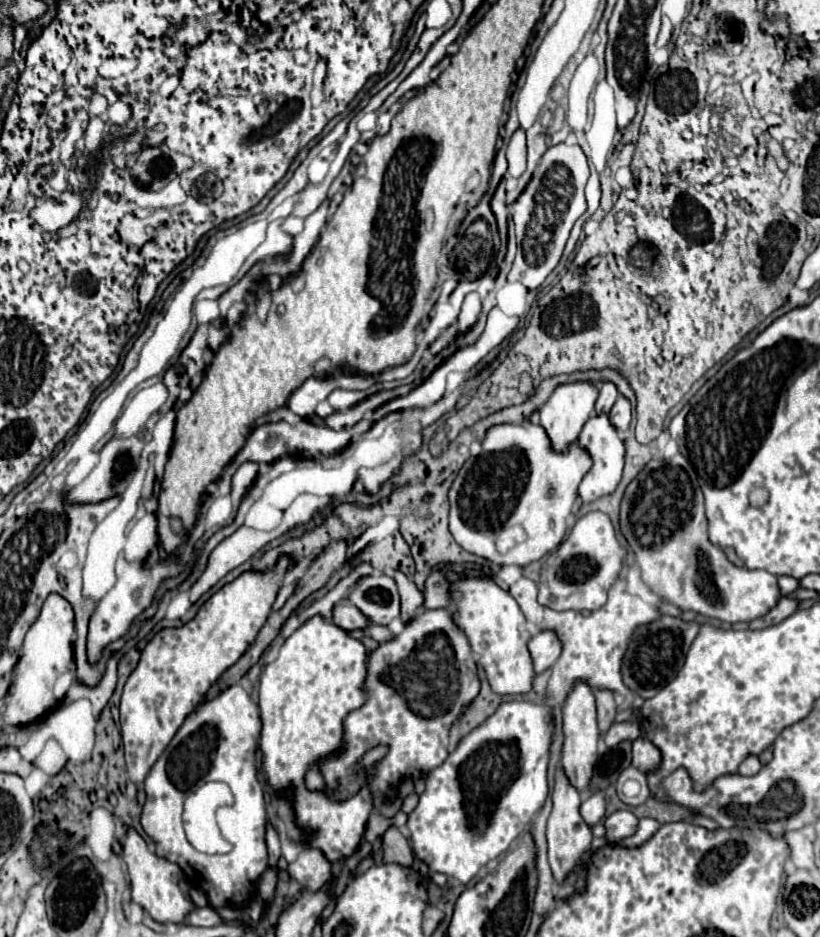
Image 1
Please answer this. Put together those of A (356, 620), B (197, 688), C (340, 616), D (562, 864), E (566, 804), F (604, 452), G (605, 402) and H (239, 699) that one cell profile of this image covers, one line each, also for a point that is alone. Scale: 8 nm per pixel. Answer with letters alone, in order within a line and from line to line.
A C
B
D E
F
G
H

